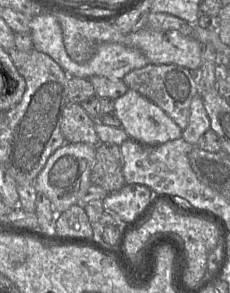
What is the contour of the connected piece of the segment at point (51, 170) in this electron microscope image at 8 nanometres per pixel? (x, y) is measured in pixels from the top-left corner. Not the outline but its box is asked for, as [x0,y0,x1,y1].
[34,143,96,213]

